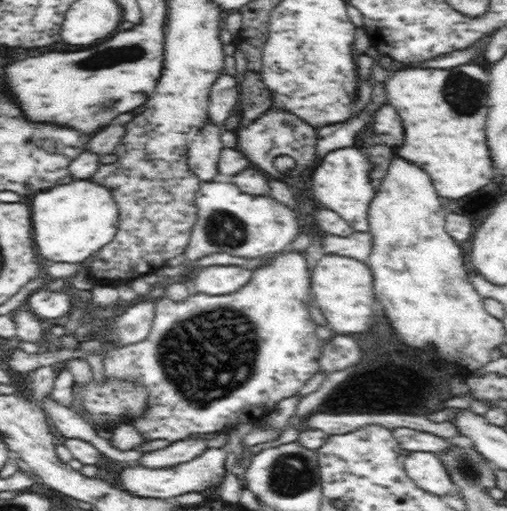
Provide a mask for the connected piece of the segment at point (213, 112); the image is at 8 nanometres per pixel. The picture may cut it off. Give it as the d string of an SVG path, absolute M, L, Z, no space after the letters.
M224 71L223 75L216 79L215 85L212 85L208 115L213 125L222 126L224 121L230 117L232 109L236 107L240 95L237 81L238 77L228 75Z

